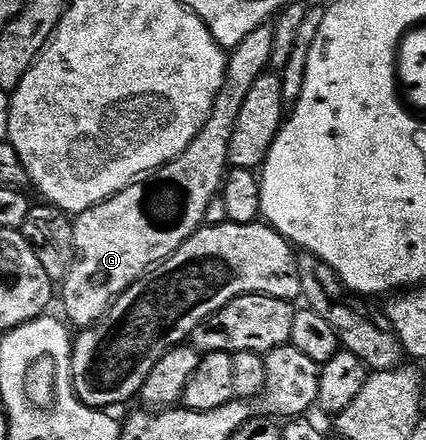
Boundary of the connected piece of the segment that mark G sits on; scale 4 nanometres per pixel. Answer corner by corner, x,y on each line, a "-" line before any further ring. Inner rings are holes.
260,25
238,47
227,54
228,66
222,79
222,91
218,91
218,99
214,99
214,107
210,111
210,119
198,131
198,135
170,163
161,169
147,174
132,182
130,187
123,189
118,195
90,207
90,211
79,214
74,221
74,263
67,273
67,279
62,282
62,305
66,311
65,318
78,329
88,328
96,324
104,316
109,306
129,287
144,276
149,269
162,264
167,257
174,255
186,239
194,236
204,225
206,207
221,192
224,178
230,168
230,139
234,136
234,126
238,123
238,114
242,112
242,103
246,103
246,95
250,95
250,87
258,83
263,73
269,72
274,51
272,38
273,26

